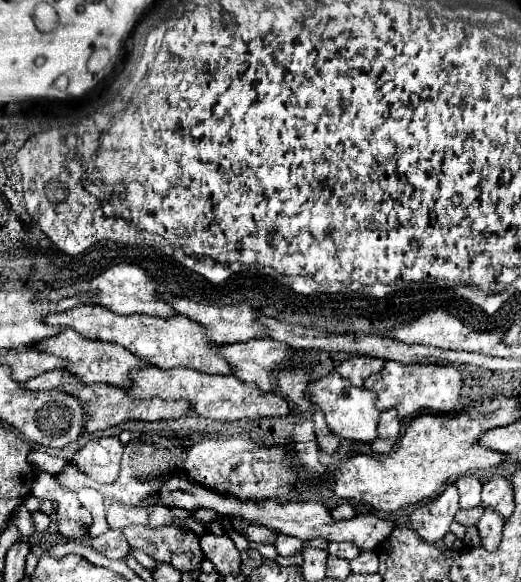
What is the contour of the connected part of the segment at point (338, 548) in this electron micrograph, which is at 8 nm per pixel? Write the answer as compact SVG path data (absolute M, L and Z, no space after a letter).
M331 542L328 547L328 553L329 555L351 561L360 555L361 550L350 542Z

